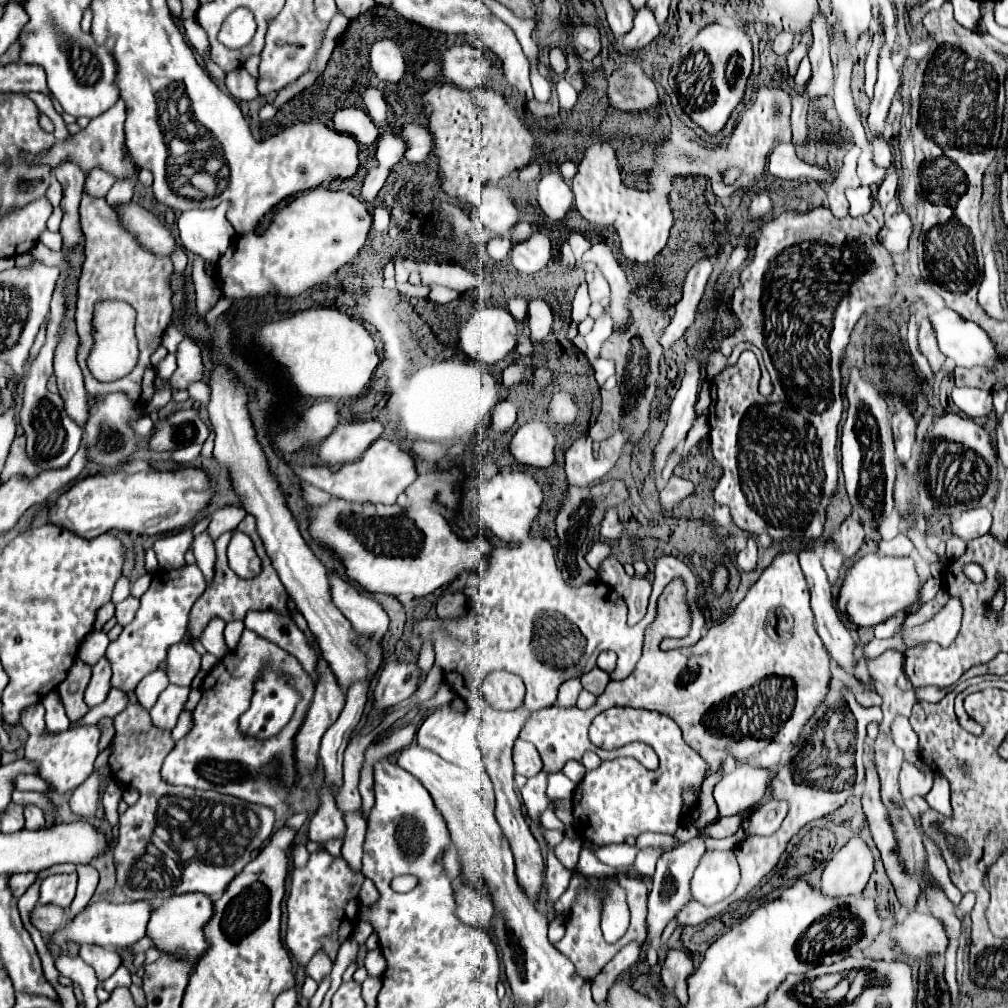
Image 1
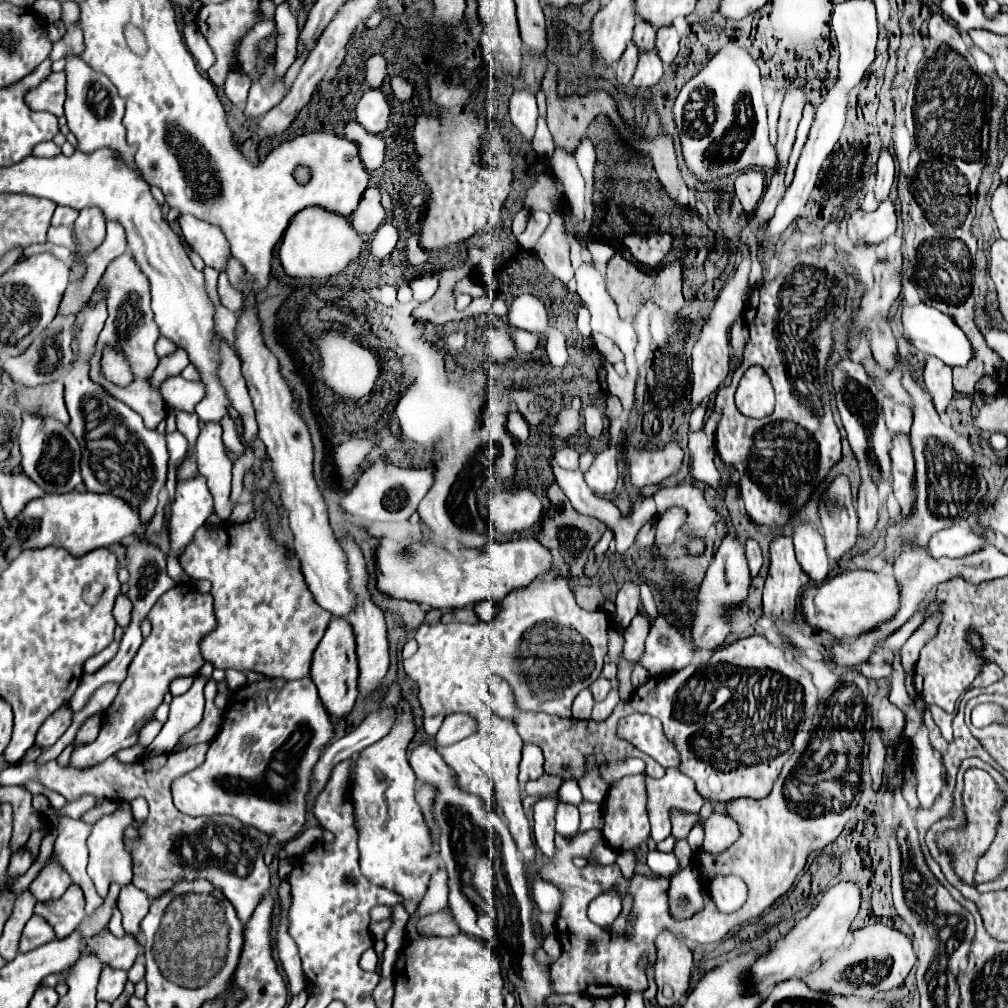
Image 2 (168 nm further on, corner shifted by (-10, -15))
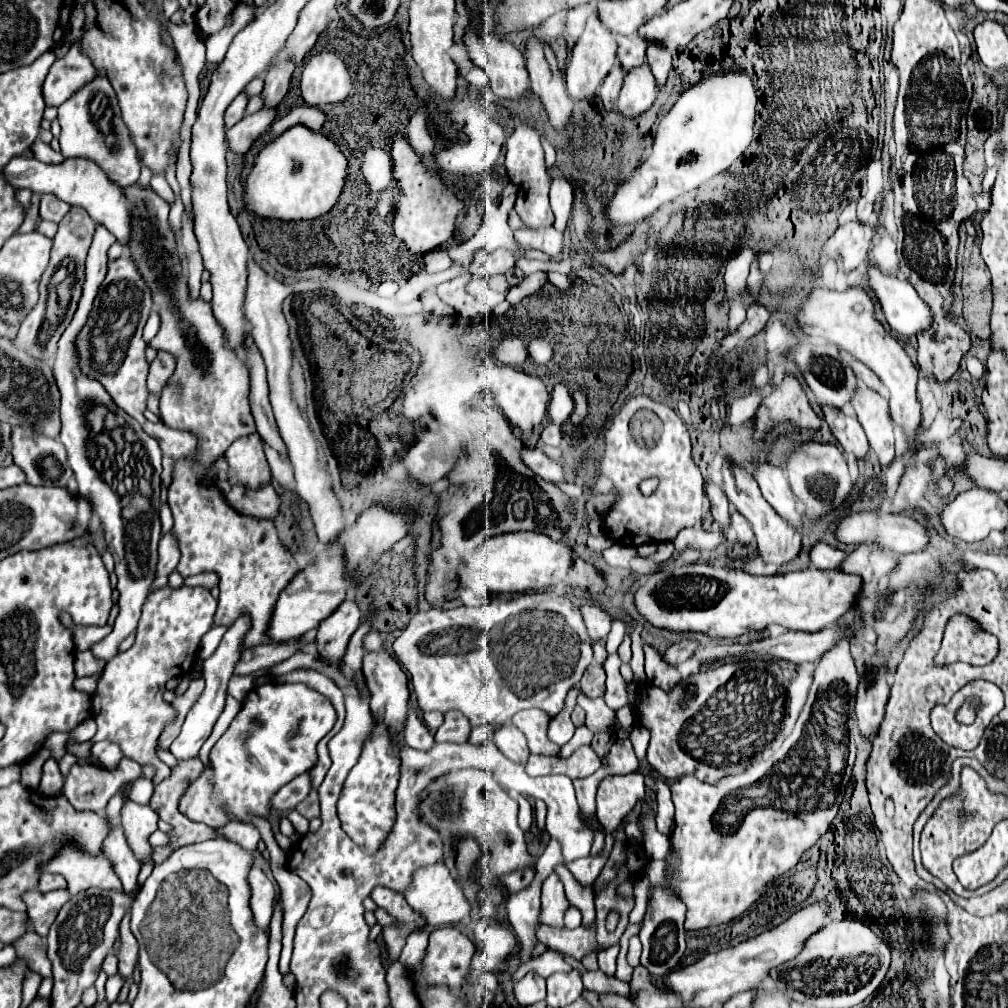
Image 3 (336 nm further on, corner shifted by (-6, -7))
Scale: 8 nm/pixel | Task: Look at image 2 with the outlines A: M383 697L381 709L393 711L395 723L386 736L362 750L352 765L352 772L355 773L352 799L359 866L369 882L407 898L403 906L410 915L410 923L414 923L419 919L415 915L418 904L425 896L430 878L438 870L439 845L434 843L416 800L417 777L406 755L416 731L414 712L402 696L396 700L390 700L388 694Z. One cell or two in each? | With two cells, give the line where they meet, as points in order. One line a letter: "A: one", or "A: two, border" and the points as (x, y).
A: one

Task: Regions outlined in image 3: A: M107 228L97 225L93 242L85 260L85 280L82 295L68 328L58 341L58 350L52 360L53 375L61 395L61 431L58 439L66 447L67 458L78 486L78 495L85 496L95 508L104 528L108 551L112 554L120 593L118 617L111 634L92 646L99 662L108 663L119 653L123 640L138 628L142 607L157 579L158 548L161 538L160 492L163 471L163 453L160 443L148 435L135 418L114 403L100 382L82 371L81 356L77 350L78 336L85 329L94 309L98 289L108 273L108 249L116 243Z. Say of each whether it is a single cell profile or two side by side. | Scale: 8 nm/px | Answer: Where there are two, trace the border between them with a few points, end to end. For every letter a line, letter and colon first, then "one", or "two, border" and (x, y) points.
A: one

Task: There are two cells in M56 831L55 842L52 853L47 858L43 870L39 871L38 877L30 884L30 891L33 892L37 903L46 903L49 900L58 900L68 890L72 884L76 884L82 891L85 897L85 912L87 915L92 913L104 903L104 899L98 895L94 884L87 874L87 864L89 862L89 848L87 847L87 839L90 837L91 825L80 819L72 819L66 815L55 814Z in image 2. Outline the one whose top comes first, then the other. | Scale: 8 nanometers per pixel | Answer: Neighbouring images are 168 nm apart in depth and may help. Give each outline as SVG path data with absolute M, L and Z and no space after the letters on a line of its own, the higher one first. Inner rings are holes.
M55 814L56 831L52 853L47 858L45 865L57 863L65 869L70 876L72 884L76 884L85 897L85 912L92 913L104 903L104 899L98 895L94 884L87 874L89 862L89 848L87 839L90 837L91 825L80 819L72 819L66 815Z
M53 862L45 865L39 871L38 877L30 884L30 891L33 892L37 903L46 903L49 900L58 900L72 885L70 876L61 865Z

